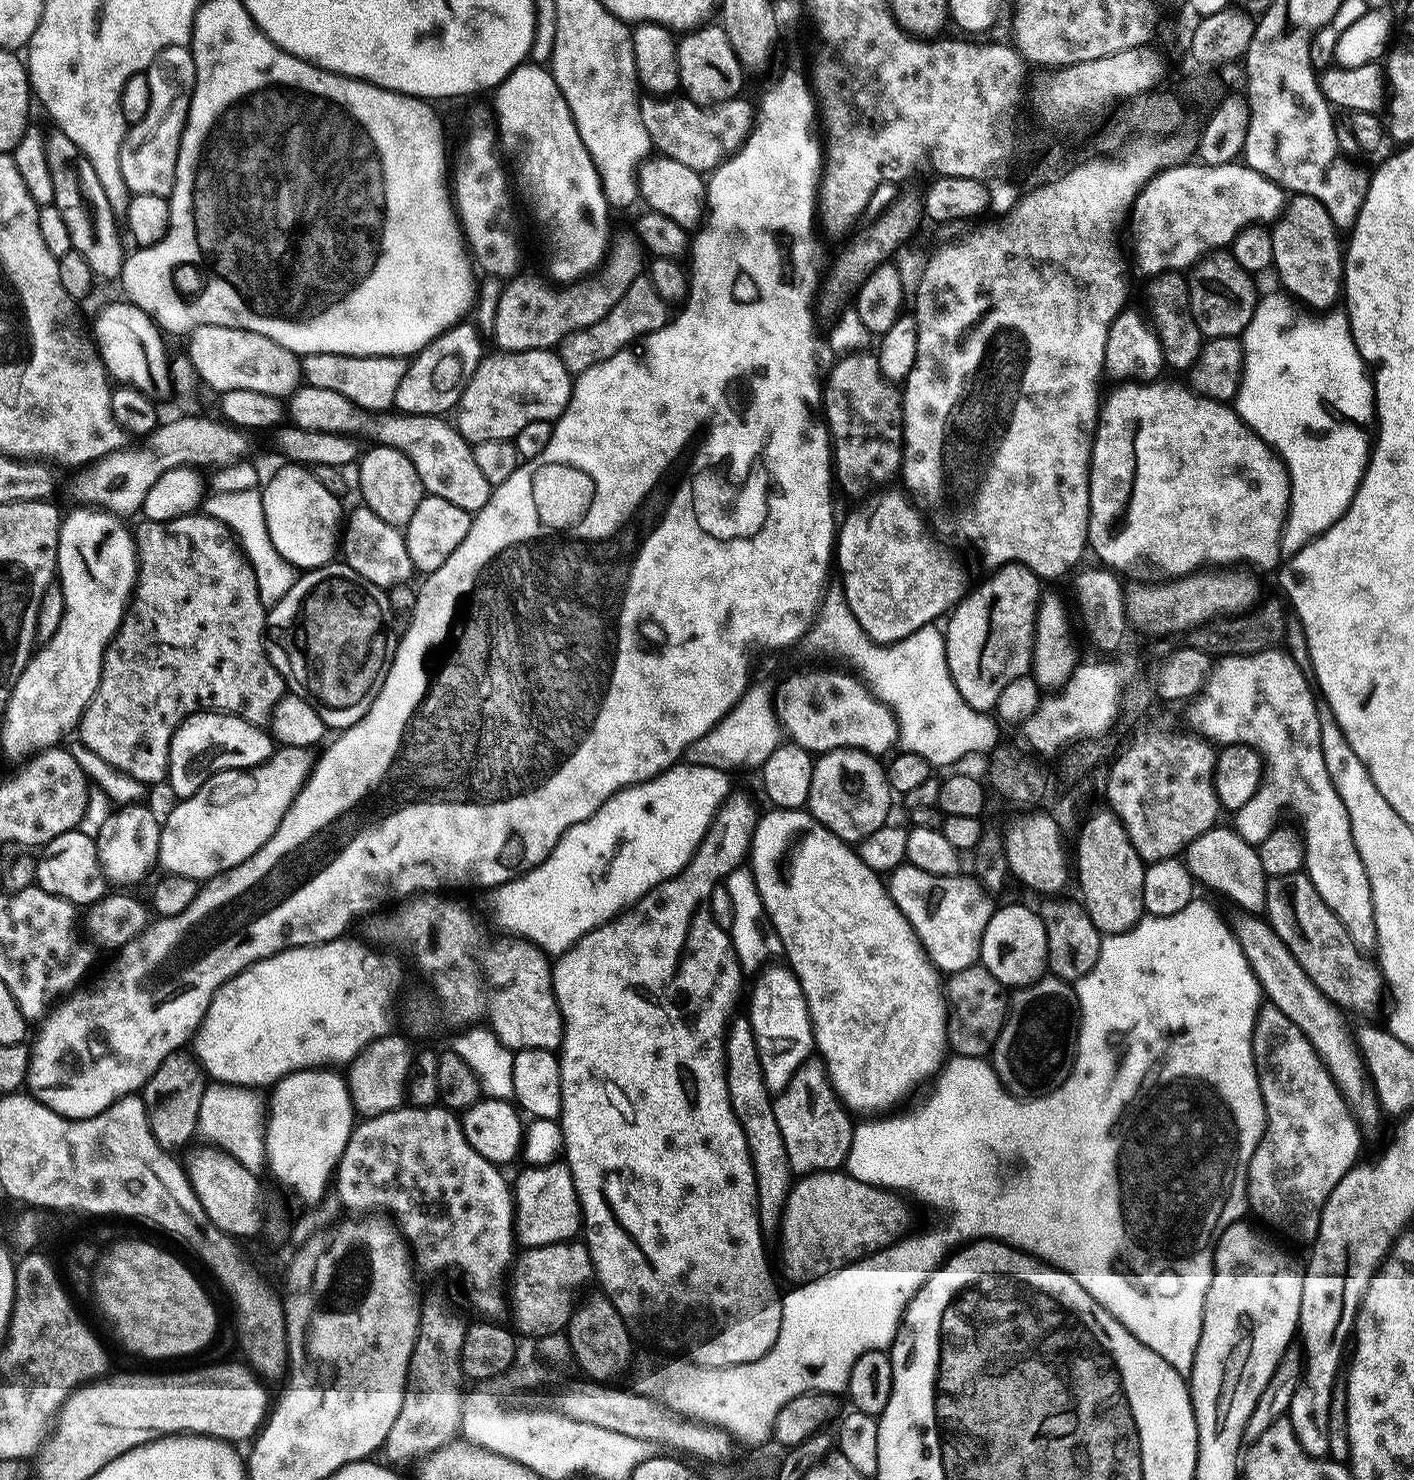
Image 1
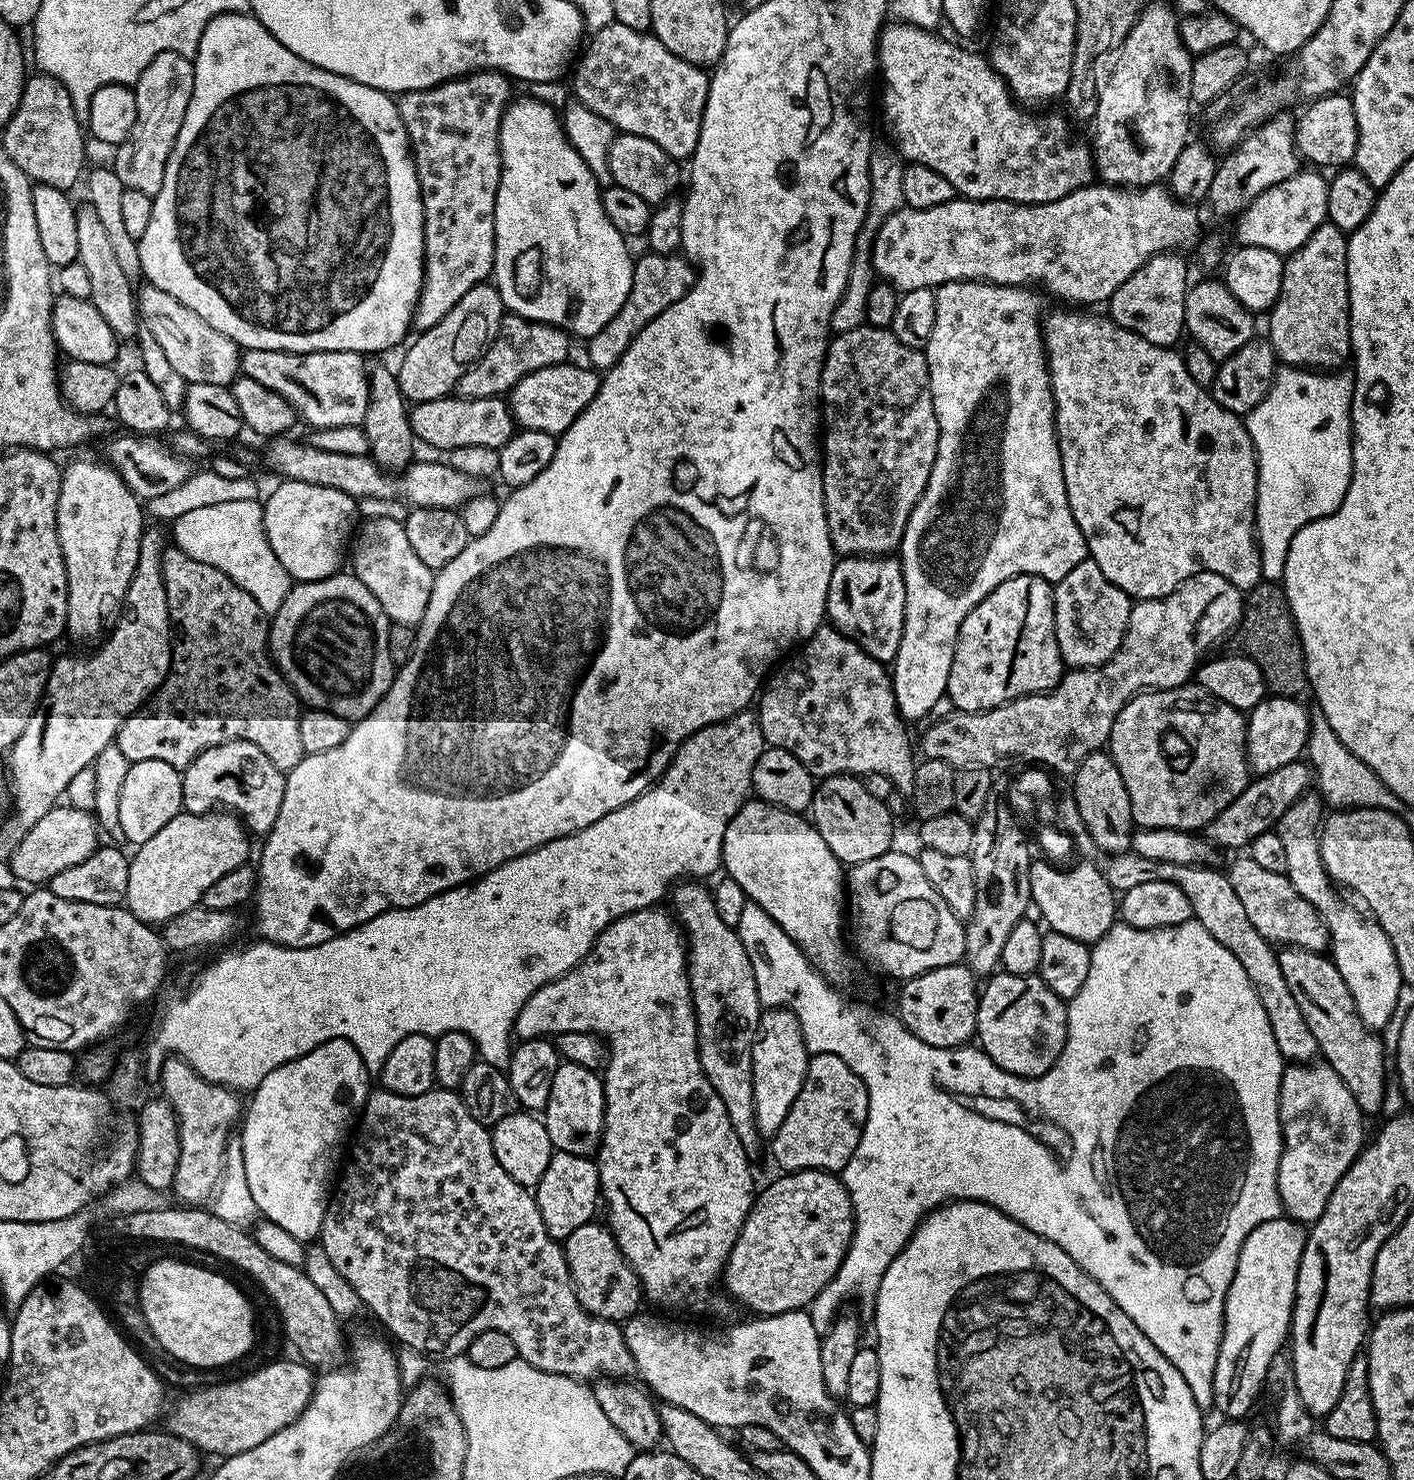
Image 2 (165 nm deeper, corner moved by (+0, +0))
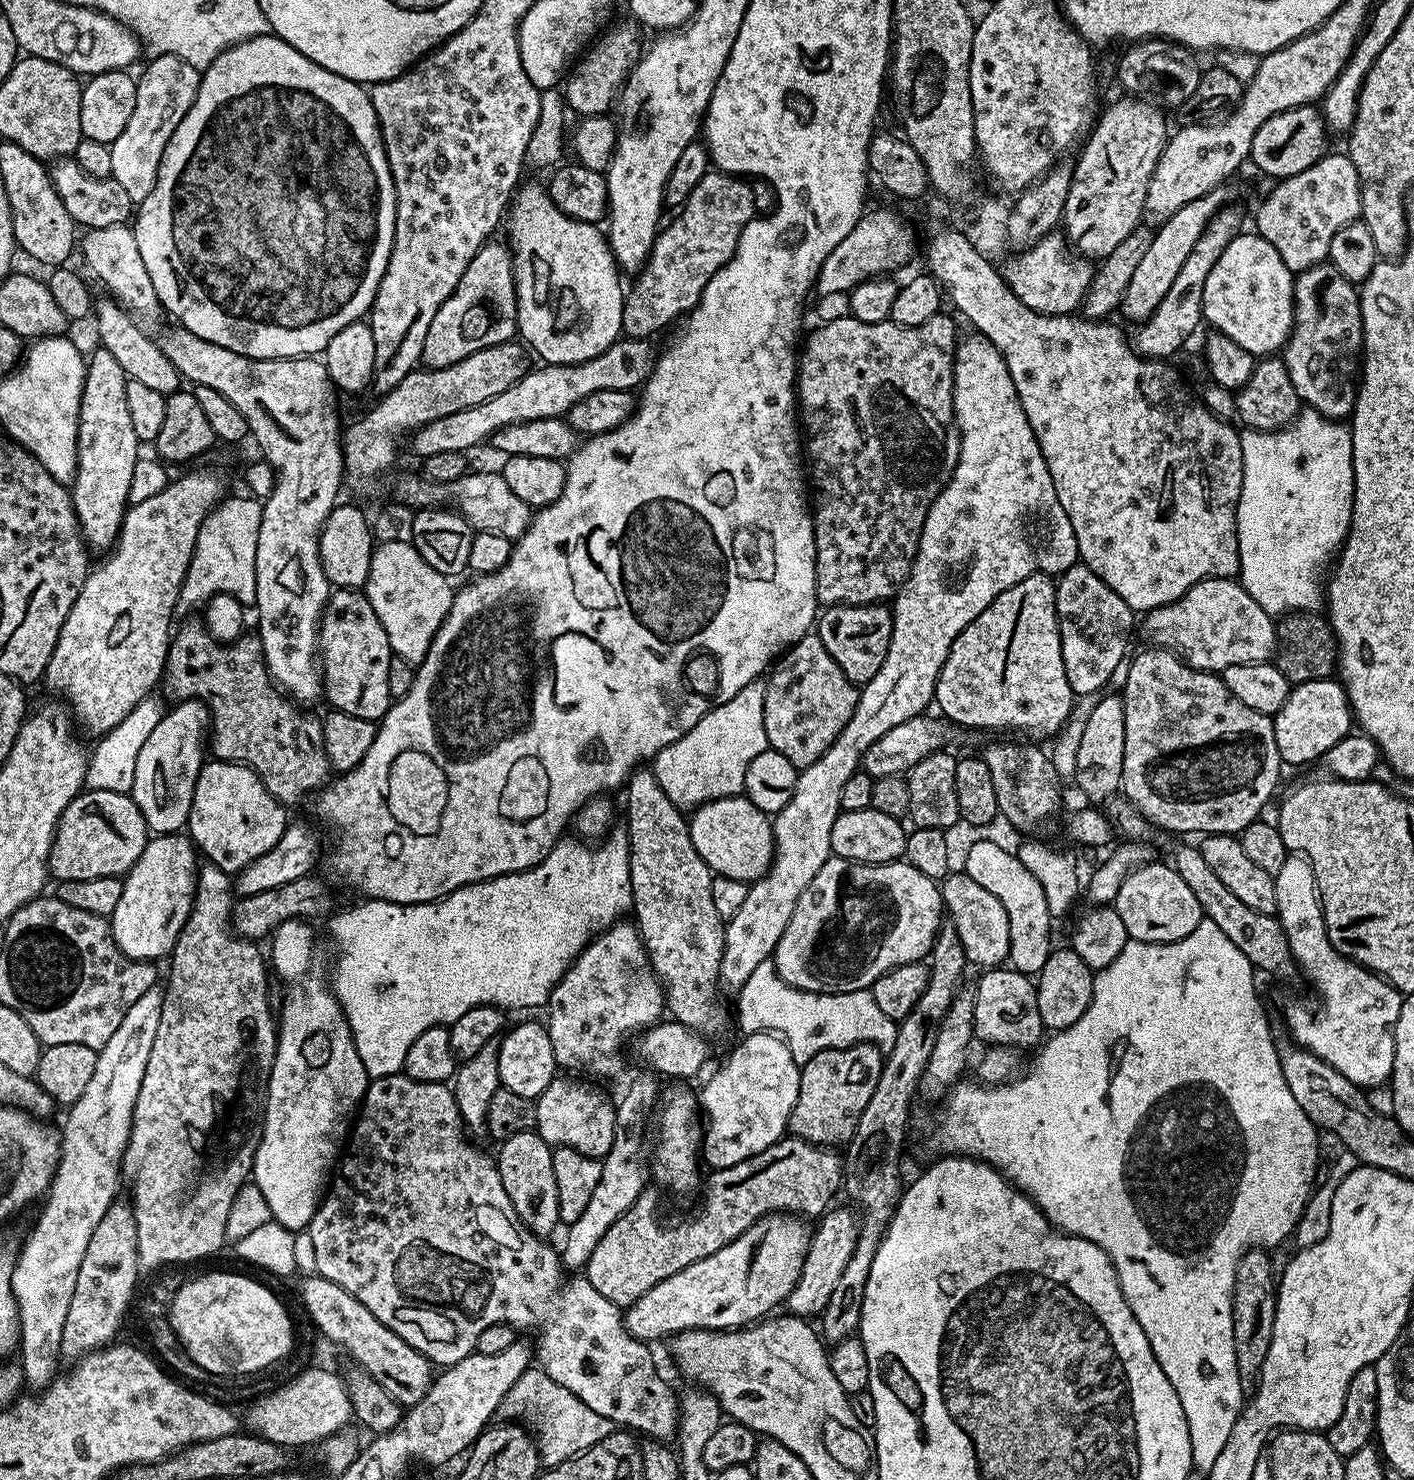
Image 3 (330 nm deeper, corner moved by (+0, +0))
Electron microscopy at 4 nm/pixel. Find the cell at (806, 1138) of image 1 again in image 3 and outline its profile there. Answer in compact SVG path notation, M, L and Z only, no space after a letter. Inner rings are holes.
M872 1044L827 1048L810 1056L800 1070L798 1102L794 1102L787 1131L807 1144L847 1145L858 1126L858 1118L862 1118L862 1110L866 1110L866 1102L874 1095L883 1065L884 1056Z

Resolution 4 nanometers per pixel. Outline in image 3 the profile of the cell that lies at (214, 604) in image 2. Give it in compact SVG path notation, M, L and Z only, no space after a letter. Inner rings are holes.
M200 618L188 620L178 628L168 646L168 659L162 680L165 685L168 683L177 701L201 700L208 707L211 716L211 755L217 760L230 760L234 764L246 764L253 768L266 790L270 790L273 798L285 806L298 803L300 796L307 792L312 794L323 788L329 779L330 769L321 721L296 712L297 705L272 683L268 667L264 664L259 635L244 634L231 643L220 643L208 632L204 620Z

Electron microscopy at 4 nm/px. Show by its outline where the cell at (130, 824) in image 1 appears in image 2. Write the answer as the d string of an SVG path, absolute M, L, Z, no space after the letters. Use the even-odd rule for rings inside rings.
M150 759L131 763L120 792L119 817L126 822L127 841L139 846L158 834L183 809L183 775L169 763Z

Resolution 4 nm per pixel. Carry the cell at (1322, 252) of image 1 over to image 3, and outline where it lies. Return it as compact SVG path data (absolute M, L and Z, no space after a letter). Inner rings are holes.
M1327 262L1316 264L1299 273L1294 280L1294 298L1296 309L1292 319L1292 333L1282 349L1282 359L1290 374L1290 382L1294 382L1294 390L1298 390L1298 398L1307 407L1322 414L1325 420L1347 421L1356 405L1358 391L1358 373L1362 368L1362 349L1364 331L1362 330L1362 314L1360 313L1360 294L1357 285L1351 284L1334 266Z

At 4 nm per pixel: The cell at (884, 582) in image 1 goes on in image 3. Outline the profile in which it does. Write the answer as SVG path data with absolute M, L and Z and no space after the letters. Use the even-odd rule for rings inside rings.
M883 603L828 606L819 613L818 634L822 638L822 646L826 646L826 650L830 650L830 658L834 658L834 662L838 662L838 666L842 666L842 674L846 674L846 678L850 678L852 684L863 686L872 681L874 674L878 674L878 670L886 658L892 641L892 614Z

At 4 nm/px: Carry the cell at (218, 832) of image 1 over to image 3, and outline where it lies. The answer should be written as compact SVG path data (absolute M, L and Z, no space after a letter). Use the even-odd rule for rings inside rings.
M153 835L149 839L138 862L123 877L122 898L110 917L112 937L123 956L156 962L159 956L171 953L192 909L197 871L198 849L187 835Z

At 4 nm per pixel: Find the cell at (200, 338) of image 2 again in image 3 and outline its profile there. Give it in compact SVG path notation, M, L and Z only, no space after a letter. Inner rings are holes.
M128 224L90 228L82 236L82 252L88 268L109 288L111 295L133 313L141 312L152 316L161 311L160 299L146 274L146 262L142 262L142 253L138 251L136 233Z

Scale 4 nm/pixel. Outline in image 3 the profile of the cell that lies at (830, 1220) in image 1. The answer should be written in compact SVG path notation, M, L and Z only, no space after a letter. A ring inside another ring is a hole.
M769 1214L750 1226L734 1242L722 1246L714 1254L678 1270L678 1274L670 1274L670 1278L662 1278L658 1286L650 1286L638 1302L634 1302L624 1312L624 1324L628 1333L645 1342L671 1337L677 1332L685 1332L691 1328L710 1328L713 1330L739 1330L763 1321L771 1308L776 1308L787 1301L794 1290L811 1244L812 1232L804 1224L805 1221L796 1214Z

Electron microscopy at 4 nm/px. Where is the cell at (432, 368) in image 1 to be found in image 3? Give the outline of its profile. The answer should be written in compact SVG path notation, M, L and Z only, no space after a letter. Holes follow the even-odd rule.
M489 242L481 246L478 254L470 258L470 266L466 266L466 274L458 282L454 294L442 302L438 314L434 314L434 322L430 322L430 330L426 330L423 363L430 368L445 368L454 362L462 362L470 354L478 350L486 350L495 344L509 343L517 335L516 326L516 279L512 273L512 254L507 243Z

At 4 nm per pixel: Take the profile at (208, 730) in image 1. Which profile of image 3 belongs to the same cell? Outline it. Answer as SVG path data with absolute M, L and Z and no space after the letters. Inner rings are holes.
M212 758L203 765L197 776L186 832L207 863L218 866L223 872L235 874L250 862L254 862L254 858L266 854L270 846L274 846L274 842L282 838L290 823L290 817L284 812L287 812L285 805L277 802L270 790L266 790L266 786L253 768L246 764L234 764L230 760Z

